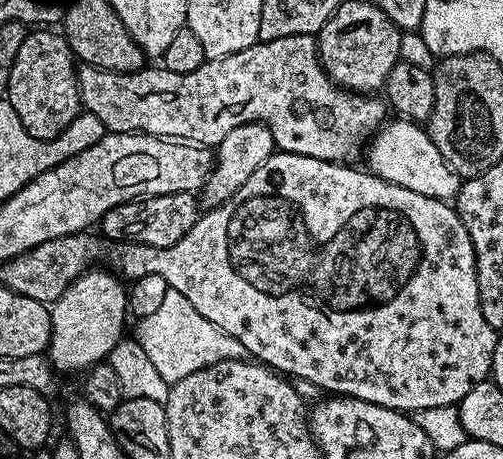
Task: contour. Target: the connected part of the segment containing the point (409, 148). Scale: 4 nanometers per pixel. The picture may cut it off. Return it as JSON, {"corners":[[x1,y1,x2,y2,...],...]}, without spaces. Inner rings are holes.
{"corners":[[397,117,394,120,394,123,386,122,368,144,368,170,381,179,386,179,388,183,406,187,415,193,423,193,423,197,456,200,457,190,463,182,462,176,449,166,443,153,435,149,435,141,431,141,428,130,422,124,404,117]]}

